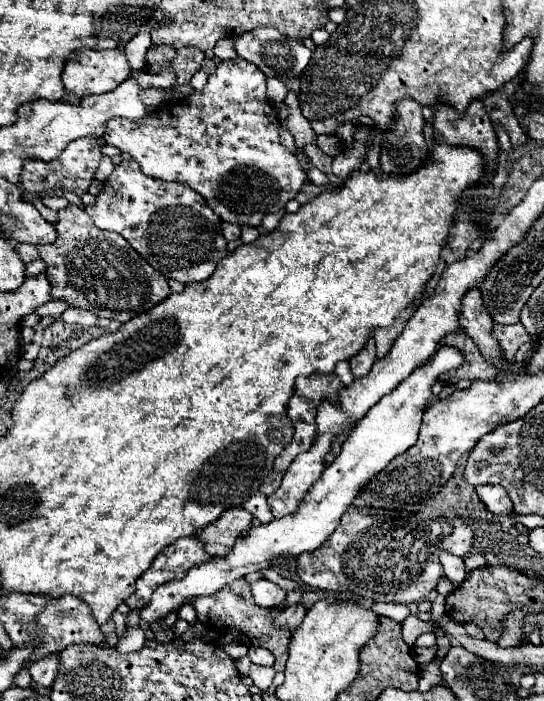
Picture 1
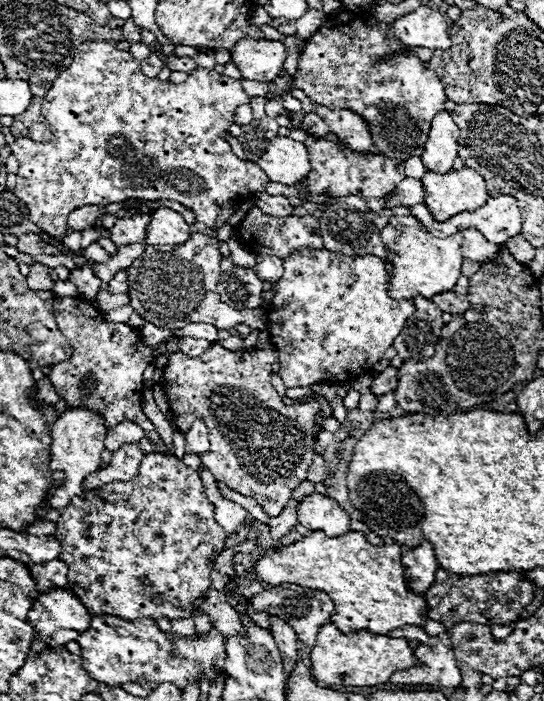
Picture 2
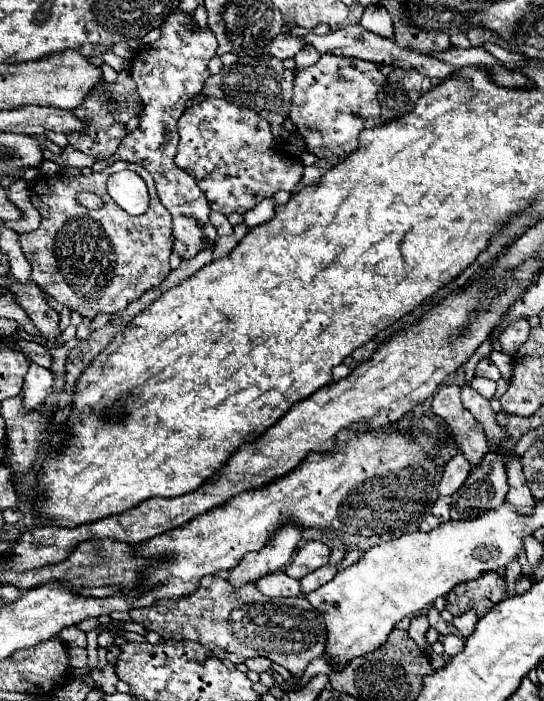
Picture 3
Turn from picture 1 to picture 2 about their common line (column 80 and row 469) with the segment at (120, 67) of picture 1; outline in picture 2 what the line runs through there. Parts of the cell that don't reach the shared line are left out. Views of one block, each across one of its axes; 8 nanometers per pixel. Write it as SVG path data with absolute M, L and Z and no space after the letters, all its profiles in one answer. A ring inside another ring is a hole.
M68 408L62 416L56 418L52 426L52 446L50 446L50 470L52 472L64 472L64 484L52 486L46 496L46 504L52 510L62 510L70 504L74 496L82 494L82 480L96 472L100 468L100 456L104 450L104 438L106 438L106 426L102 418L96 418L90 410L72 410Z

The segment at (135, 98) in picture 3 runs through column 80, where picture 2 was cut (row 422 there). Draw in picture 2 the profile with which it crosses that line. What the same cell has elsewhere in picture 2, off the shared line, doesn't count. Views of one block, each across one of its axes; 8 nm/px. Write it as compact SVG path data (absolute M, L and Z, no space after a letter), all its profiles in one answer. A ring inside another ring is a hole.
M82 296L56 298L54 318L58 322L58 330L68 338L74 350L70 360L50 368L48 380L52 382L56 394L64 398L70 408L84 406L92 412L98 412L108 428L116 426L122 420L130 420L138 424L144 430L144 436L158 446L156 452L170 454L168 446L156 432L154 424L142 412L142 388L144 388L142 374L146 366L152 362L152 358L156 356L158 348L164 354L178 352L176 350L178 338L176 336L170 338L166 346L150 348L142 342L138 332L134 332L128 324L106 322L104 314L92 302L86 302Z

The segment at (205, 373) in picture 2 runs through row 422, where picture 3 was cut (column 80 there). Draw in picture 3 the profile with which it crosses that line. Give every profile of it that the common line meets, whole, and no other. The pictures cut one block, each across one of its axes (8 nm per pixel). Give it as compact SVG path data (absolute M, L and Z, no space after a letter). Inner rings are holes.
M116 162L104 172L84 176L84 184L70 182L62 176L42 178L32 186L30 200L42 216L42 226L30 234L20 234L20 246L32 266L32 280L60 304L84 318L98 314L116 314L144 292L160 286L170 272L168 258L172 252L172 220L160 204L156 184L148 170L130 162ZM120 170L132 170L148 186L150 206L142 216L124 212L106 192L106 180ZM94 192L104 200L104 208L86 210L76 204L76 194Z

